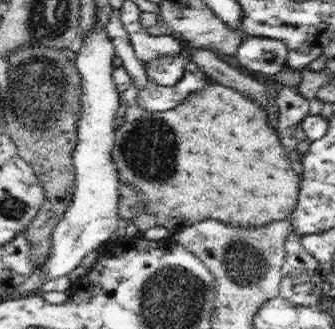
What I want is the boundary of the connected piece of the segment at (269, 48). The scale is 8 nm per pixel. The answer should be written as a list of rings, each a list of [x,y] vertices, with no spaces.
[[[248,35],[239,45],[236,58],[248,71],[274,76],[286,68],[288,48],[274,38]]]

